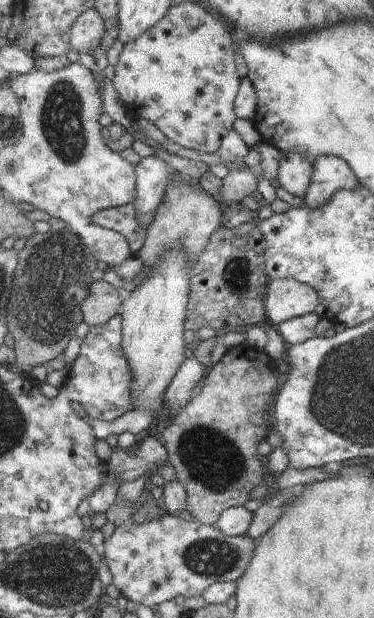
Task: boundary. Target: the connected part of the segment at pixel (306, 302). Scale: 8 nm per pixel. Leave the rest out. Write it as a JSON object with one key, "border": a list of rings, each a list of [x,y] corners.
{"border":[[[272,279],[266,296],[267,314],[273,326],[313,314],[321,304],[318,289],[295,279]]]}

